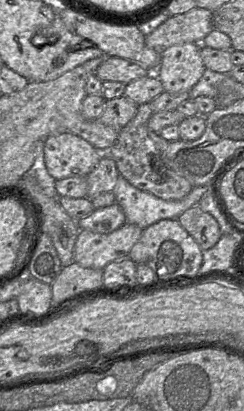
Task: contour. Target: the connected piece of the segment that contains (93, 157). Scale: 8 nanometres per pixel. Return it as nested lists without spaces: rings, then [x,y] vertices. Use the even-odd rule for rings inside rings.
[[[71,132],[53,134],[44,140],[44,162],[53,179],[85,176],[99,163],[102,152]]]

